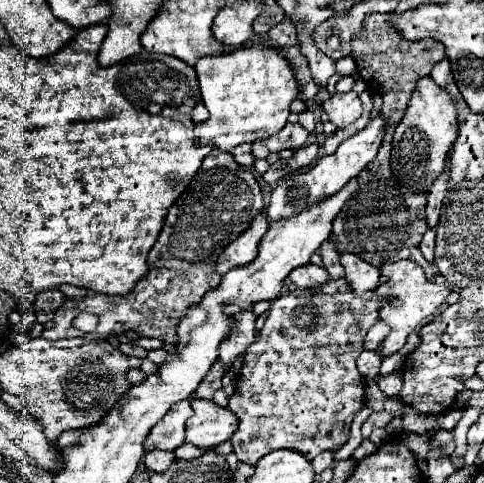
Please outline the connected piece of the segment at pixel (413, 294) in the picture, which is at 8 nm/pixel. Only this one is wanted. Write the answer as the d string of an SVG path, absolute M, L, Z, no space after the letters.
M398 261L398 263L390 263L386 267L382 267L382 273L388 275L388 283L380 285L376 289L376 295L378 297L384 297L384 299L392 299L394 303L386 303L380 307L380 319L386 321L392 331L390 335L382 341L382 347L378 347L378 353L382 357L388 357L388 355L394 355L402 349L402 345L406 343L406 337L426 319L426 317L432 317L434 313L438 313L438 309L442 307L442 303L446 301L450 289L446 287L438 287L434 283L430 283L426 277L424 277L424 271L422 267L418 267L414 261Z

